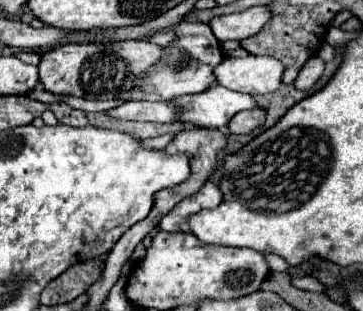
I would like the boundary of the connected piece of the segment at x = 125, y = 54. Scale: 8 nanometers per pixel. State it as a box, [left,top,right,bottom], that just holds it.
[38,39,162,99]

